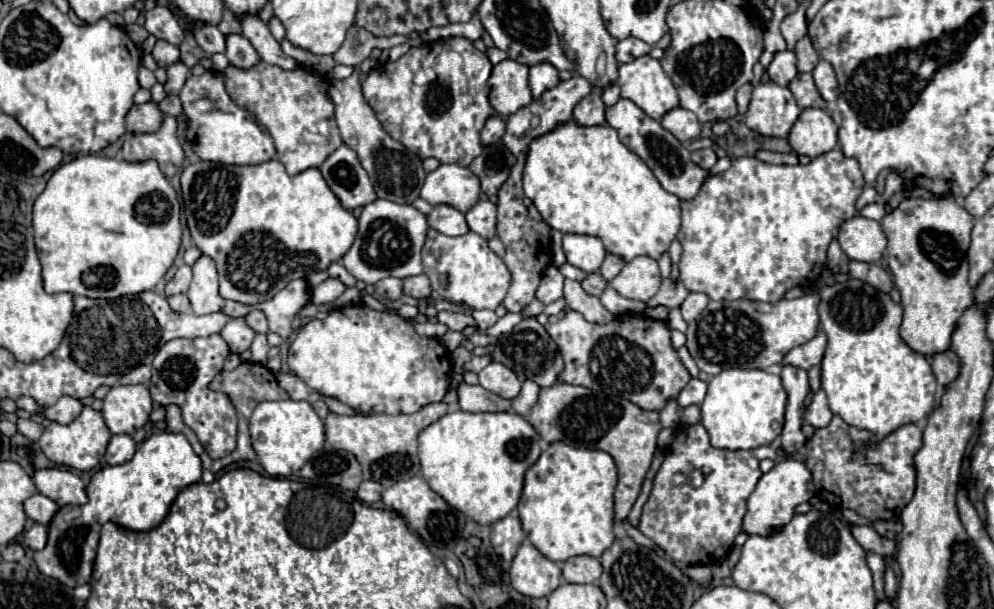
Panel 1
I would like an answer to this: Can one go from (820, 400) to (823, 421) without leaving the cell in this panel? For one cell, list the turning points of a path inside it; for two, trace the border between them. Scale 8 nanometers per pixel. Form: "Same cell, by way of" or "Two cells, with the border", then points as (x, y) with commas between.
Same cell, by way of (822, 411)

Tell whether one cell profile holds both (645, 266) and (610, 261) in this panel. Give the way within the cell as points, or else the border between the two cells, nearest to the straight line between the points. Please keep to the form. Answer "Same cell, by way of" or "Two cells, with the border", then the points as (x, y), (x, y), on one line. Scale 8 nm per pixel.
Two cells, with the border (608, 282), (611, 282), (621, 272), (621, 269), (623, 269), (626, 262)

